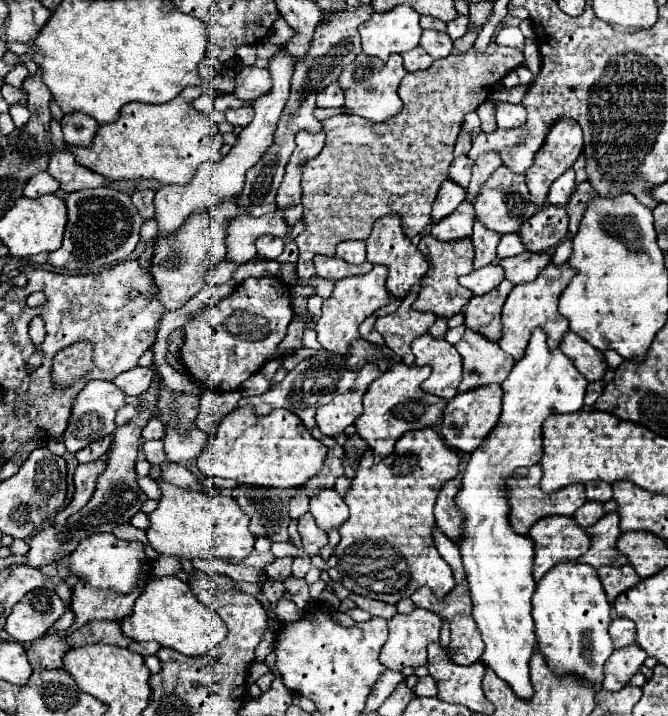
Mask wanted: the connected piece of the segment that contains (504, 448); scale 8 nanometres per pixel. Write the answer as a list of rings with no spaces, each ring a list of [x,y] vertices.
[[[536,330],[522,360],[514,364],[510,376],[502,382],[504,398],[500,420],[480,448],[472,452],[462,476],[462,488],[454,498],[456,508],[464,516],[458,548],[468,574],[474,604],[472,616],[486,644],[482,662],[508,682],[520,698],[532,698],[534,694],[528,674],[528,660],[536,646],[530,604],[536,590],[532,576],[534,546],[528,534],[518,534],[510,526],[506,480],[512,478],[516,468],[534,466],[542,460],[542,422],[552,414],[578,412],[584,406],[586,386],[588,380],[576,370],[572,360],[558,348],[548,350],[544,332]]]

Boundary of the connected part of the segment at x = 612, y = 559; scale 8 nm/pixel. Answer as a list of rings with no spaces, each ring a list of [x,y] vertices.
[[[610,512],[604,518],[600,518],[594,526],[588,528],[592,546],[584,556],[578,558],[578,562],[590,564],[594,568],[600,568],[604,564],[618,566],[618,564],[628,562],[624,556],[620,556],[620,552],[616,548],[616,542],[618,542],[618,538],[622,534],[618,520],[620,520],[618,512]]]

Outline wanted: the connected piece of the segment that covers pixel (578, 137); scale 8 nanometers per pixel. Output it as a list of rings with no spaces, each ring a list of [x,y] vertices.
[[[560,118],[558,122],[552,124],[546,140],[544,140],[544,146],[536,152],[534,156],[534,166],[526,172],[526,184],[528,184],[528,190],[530,190],[530,196],[532,196],[532,202],[534,204],[544,204],[546,202],[546,196],[548,196],[548,190],[550,190],[550,184],[564,172],[568,170],[578,154],[582,152],[584,148],[584,140],[582,140],[582,130],[576,122],[572,122],[572,118]]]

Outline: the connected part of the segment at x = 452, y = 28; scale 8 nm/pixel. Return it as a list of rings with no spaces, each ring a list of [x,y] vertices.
[[[456,14],[456,18],[452,22],[448,22],[446,32],[448,32],[448,36],[452,40],[456,40],[456,38],[460,38],[460,36],[466,34],[466,28],[468,28],[468,18],[462,16],[462,14]]]

